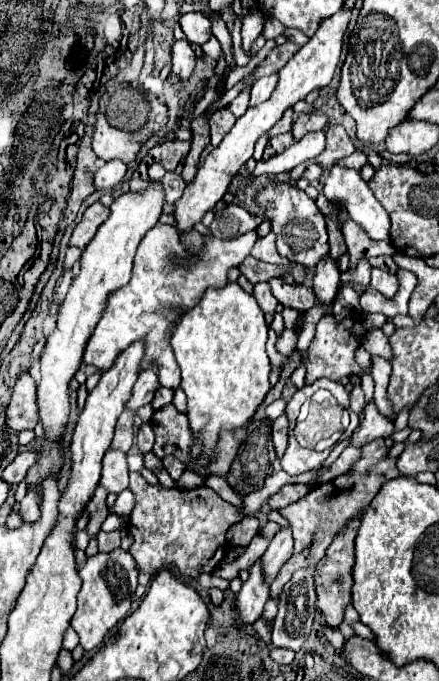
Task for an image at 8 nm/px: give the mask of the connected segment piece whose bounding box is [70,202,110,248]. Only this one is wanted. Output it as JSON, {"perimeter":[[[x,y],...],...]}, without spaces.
{"perimeter":[[[94,202],[92,206],[88,206],[82,220],[76,224],[76,228],[74,228],[72,236],[70,236],[70,246],[86,248],[90,238],[96,234],[98,226],[108,218],[108,214],[110,214],[110,208],[102,206],[100,202]]]}

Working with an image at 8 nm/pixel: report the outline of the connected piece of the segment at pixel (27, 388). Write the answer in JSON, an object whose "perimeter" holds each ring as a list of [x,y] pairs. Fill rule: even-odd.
{"perimeter":[[[22,374],[14,386],[12,400],[8,404],[8,416],[6,424],[20,432],[24,428],[34,430],[38,424],[38,412],[36,412],[36,384],[30,374]]]}

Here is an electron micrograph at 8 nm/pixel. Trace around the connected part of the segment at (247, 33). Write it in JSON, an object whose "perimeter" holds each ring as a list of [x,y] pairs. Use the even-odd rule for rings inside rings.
{"perimeter":[[[258,6],[252,8],[246,16],[244,16],[244,24],[242,24],[242,50],[252,56],[252,44],[256,40],[260,33],[262,33],[266,15],[264,10],[260,10]]]}

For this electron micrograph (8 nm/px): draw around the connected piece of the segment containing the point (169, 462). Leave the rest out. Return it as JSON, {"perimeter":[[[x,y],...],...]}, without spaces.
{"perimeter":[[[166,456],[162,462],[164,462],[164,468],[168,470],[168,474],[170,474],[174,480],[176,480],[176,478],[180,480],[180,476],[182,476],[184,470],[186,470],[184,464],[182,464],[178,458],[174,458],[174,456]]]}

